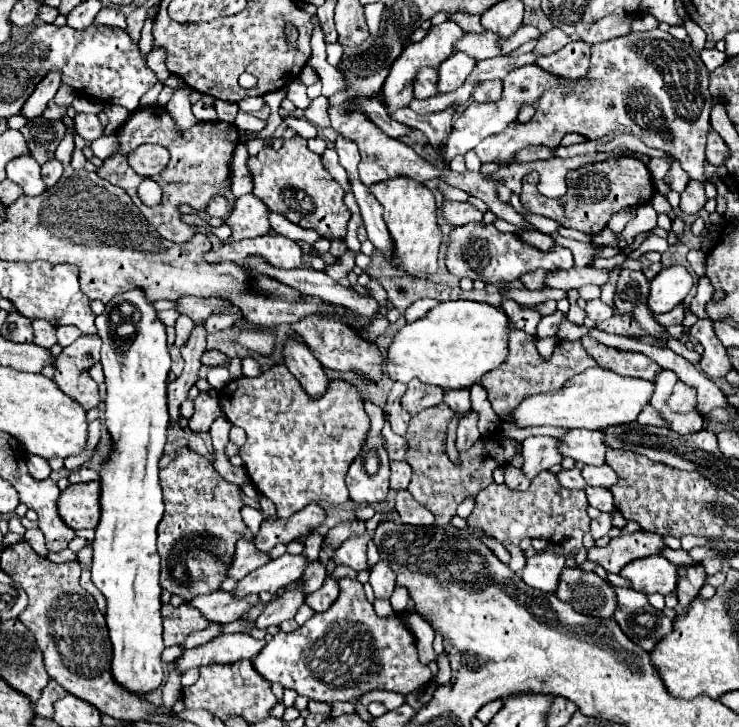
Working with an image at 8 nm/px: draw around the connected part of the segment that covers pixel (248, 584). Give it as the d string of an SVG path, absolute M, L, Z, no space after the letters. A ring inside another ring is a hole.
M286 552L284 556L270 560L268 564L260 566L258 570L254 570L246 578L242 578L230 594L238 600L246 598L248 594L258 594L262 590L276 594L278 590L296 582L302 576L302 572L306 570L306 566L308 566L308 562L302 554L292 556Z

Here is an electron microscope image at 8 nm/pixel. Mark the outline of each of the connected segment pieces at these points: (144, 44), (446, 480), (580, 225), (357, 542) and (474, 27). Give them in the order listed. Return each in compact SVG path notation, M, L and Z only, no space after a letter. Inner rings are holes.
M154 18L146 20L144 28L142 28L142 38L138 42L138 48L142 48L142 54L148 56L150 50L152 50L152 24L154 24Z
M438 404L434 408L426 408L412 416L408 422L408 430L404 434L404 440L408 444L404 460L410 462L412 468L412 480L408 484L408 492L424 504L434 516L436 524L444 526L450 524L450 520L456 516L458 504L464 502L466 496L476 496L482 488L486 488L492 482L492 470L498 466L506 466L516 454L520 454L520 444L504 438L502 434L480 438L472 444L470 450L460 454L462 464L454 466L446 456L446 426L452 420L452 410L446 408L446 404Z
M630 156L572 170L566 174L566 184L568 184L568 192L562 198L546 198L536 188L538 174L530 172L522 180L522 192L520 192L522 206L532 214L556 220L564 228L580 230L584 234L594 236L606 228L612 214L628 206L640 206L648 202L654 194L654 184L648 168L638 158L630 158Z
M370 534L350 536L350 540L342 542L342 546L336 550L336 562L346 564L346 566L354 568L356 572L368 570L368 558L366 558L368 540L370 540Z
M454 14L452 20L458 22L464 32L482 32L484 30L482 24L480 24L478 14L474 14L474 16L472 14Z

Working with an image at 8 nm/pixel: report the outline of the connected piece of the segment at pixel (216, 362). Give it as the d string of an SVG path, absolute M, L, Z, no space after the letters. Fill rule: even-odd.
M206 350L206 352L202 354L202 364L204 364L204 366L224 366L226 362L228 362L226 354L222 354L222 352L218 352L218 350Z

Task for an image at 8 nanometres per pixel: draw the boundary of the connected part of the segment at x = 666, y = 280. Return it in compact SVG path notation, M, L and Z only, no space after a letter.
M684 266L664 268L650 282L650 296L648 296L650 312L652 314L670 312L686 298L690 288L692 288L692 276Z

